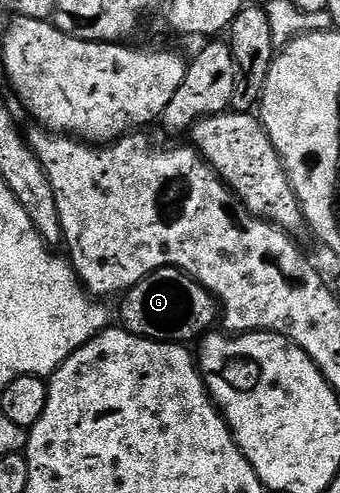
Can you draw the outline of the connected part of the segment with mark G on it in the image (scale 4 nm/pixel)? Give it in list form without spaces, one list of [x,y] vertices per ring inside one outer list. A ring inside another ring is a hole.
[[[162,268],[135,284],[122,297],[122,327],[134,336],[162,338],[164,341],[190,345],[211,323],[217,320],[217,301],[192,276],[180,268]]]

